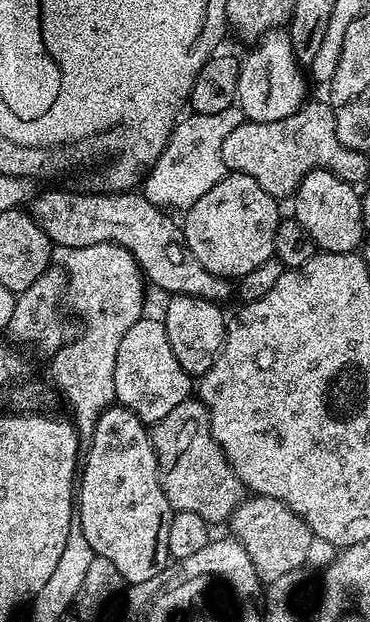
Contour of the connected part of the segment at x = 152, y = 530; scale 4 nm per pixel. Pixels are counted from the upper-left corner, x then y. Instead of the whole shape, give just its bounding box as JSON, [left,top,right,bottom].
[75,406,174,586]

